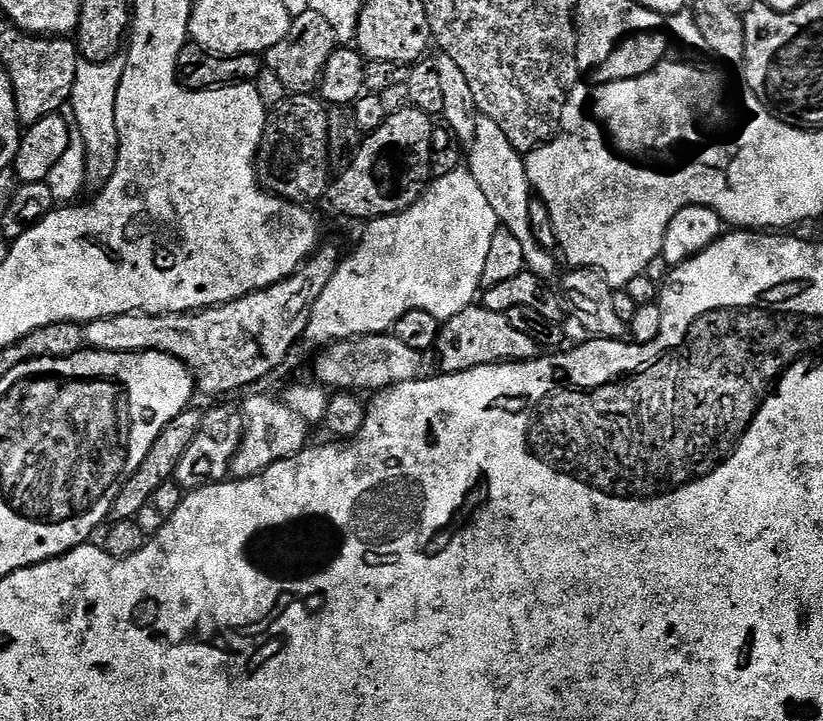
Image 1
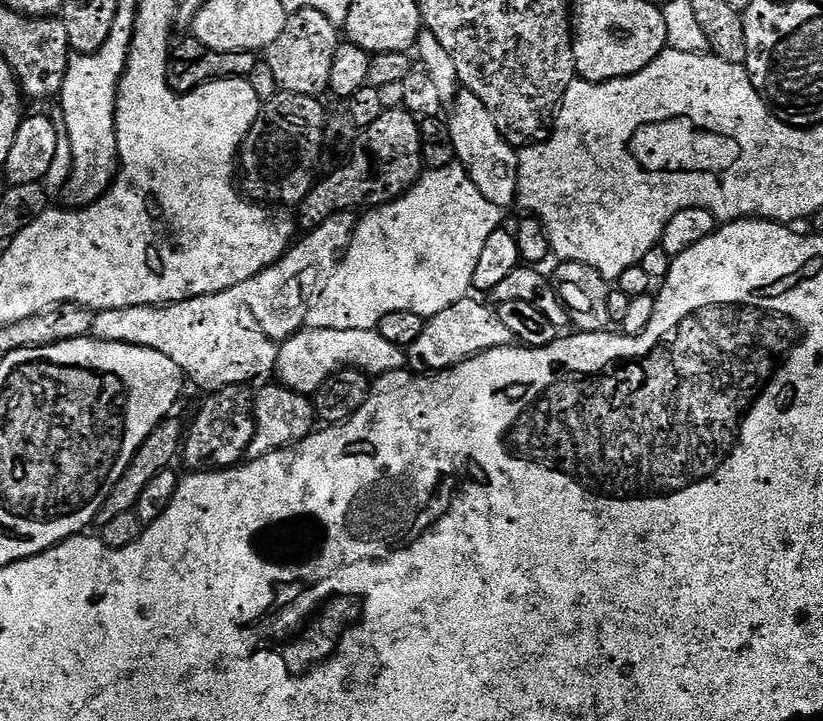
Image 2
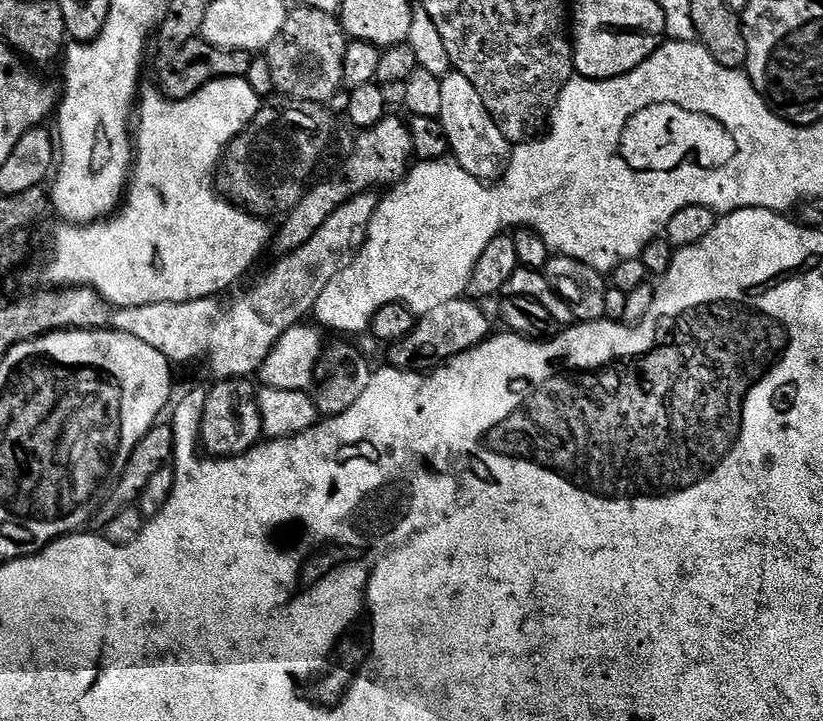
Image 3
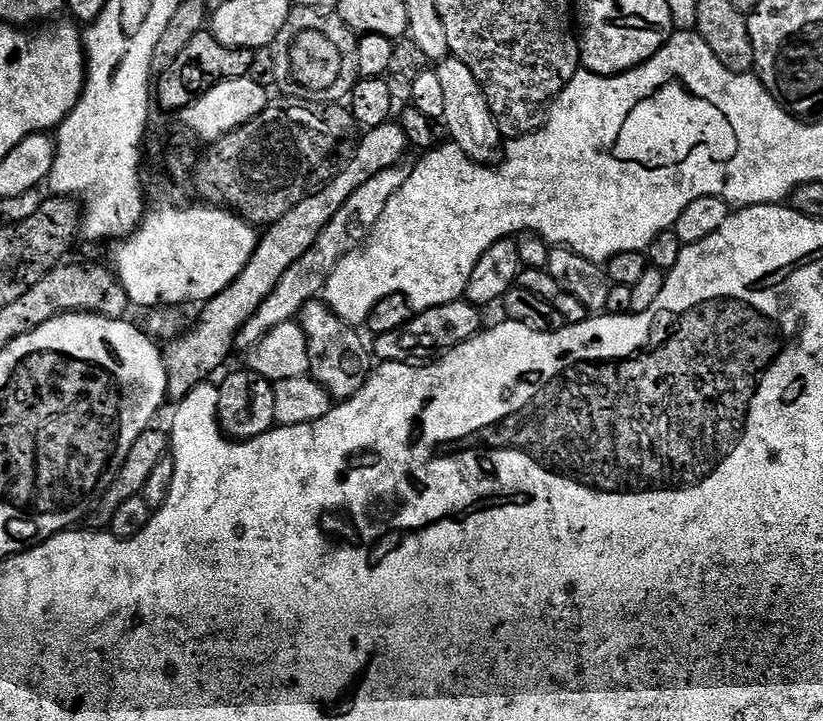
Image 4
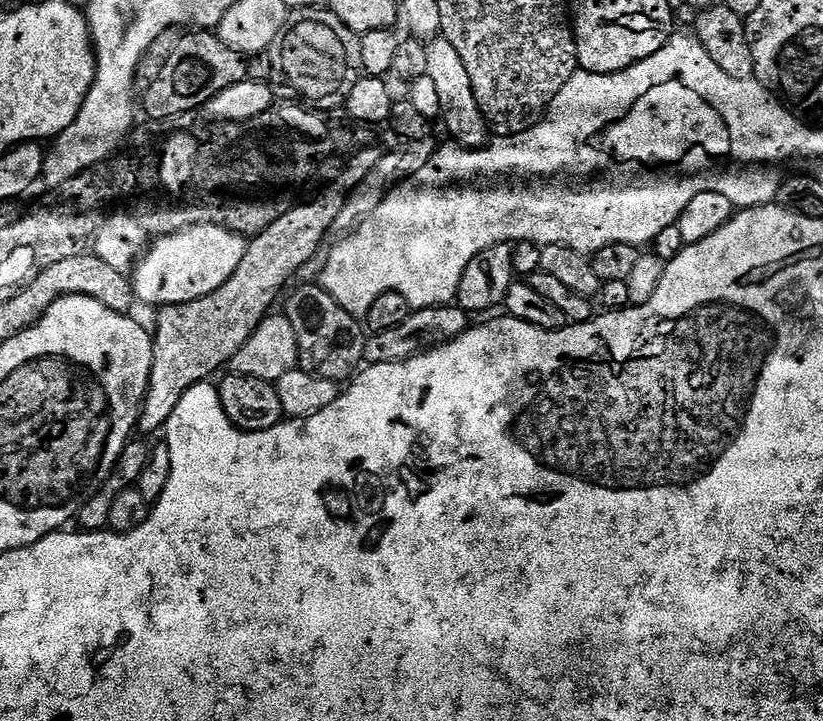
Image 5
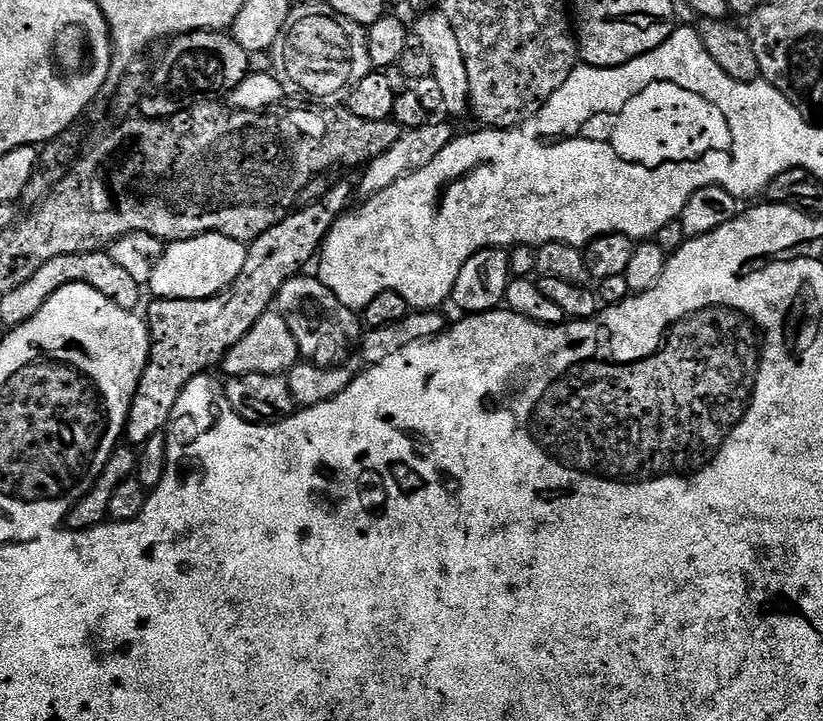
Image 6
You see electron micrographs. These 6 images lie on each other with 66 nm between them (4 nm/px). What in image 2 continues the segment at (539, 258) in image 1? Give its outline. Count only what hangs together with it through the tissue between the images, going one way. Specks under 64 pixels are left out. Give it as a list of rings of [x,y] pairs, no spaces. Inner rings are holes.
[[[457,91],[454,107],[456,109],[452,112],[452,120],[449,119],[447,125],[456,160],[468,172],[474,186],[478,186],[482,198],[494,202],[502,210],[508,210],[511,204],[517,203],[520,194],[520,157],[517,149],[500,133],[490,110],[482,106],[473,92]]]

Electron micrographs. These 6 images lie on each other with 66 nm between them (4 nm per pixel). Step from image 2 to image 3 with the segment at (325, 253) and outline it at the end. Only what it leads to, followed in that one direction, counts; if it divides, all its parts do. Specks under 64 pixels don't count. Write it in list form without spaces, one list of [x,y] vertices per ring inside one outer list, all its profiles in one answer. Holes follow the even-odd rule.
[[[375,191],[363,192],[350,198],[322,227],[314,230],[310,242],[298,246],[294,251],[279,257],[280,261],[249,290],[245,296],[240,296],[229,308],[220,312],[220,300],[187,300],[184,304],[178,302],[154,302],[150,306],[130,306],[116,308],[112,313],[111,327],[122,334],[130,334],[130,338],[138,338],[138,342],[146,342],[146,346],[154,346],[158,354],[162,354],[173,365],[188,364],[191,360],[205,360],[216,380],[239,380],[259,373],[266,354],[276,345],[278,338],[286,334],[286,330],[297,327],[304,315],[311,313],[318,302],[318,294],[326,290],[326,286],[340,269],[359,252],[368,237],[368,227],[376,213],[376,207],[381,197]]]

